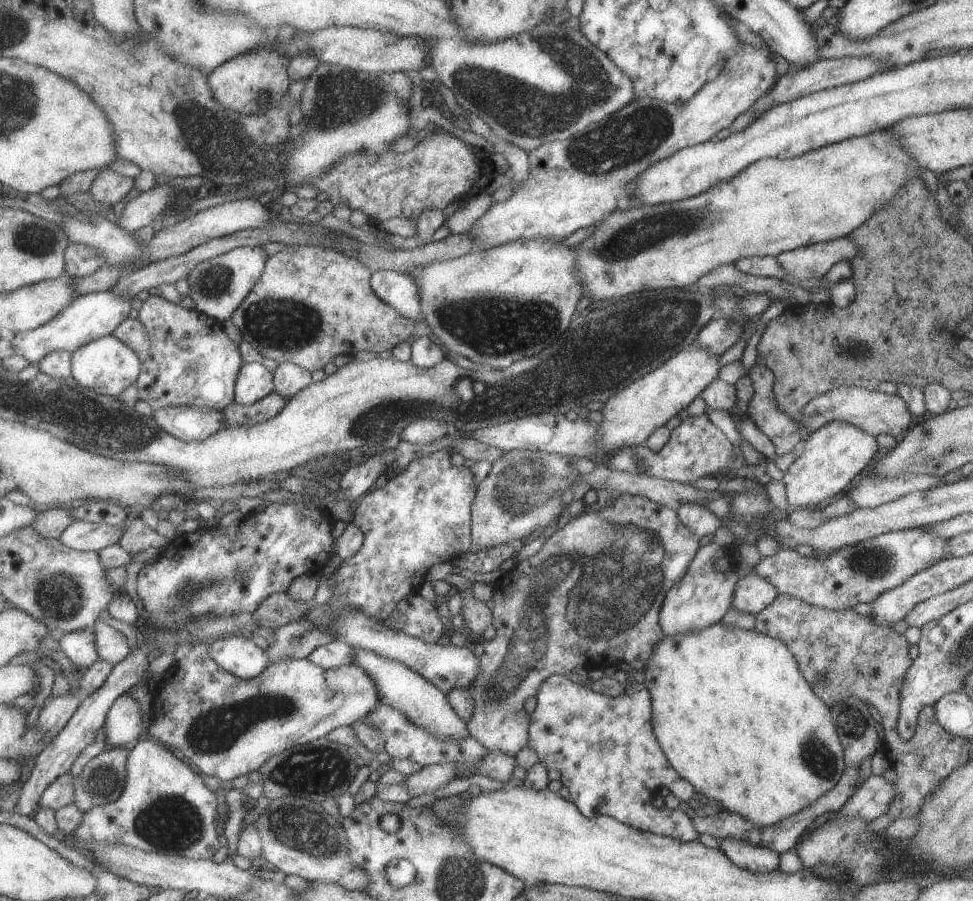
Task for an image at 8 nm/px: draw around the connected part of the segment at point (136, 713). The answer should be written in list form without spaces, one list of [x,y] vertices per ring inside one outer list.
[[[130,694],[123,695],[114,705],[107,723],[110,747],[124,747],[148,736],[142,718],[143,705]]]

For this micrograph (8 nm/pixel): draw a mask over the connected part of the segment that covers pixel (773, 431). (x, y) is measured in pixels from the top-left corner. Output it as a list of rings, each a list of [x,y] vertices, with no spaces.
[[[754,364],[750,368],[750,375],[754,396],[751,398],[747,416],[772,442],[775,454],[784,455],[802,440],[802,424],[778,409],[773,394],[775,377],[766,366]]]

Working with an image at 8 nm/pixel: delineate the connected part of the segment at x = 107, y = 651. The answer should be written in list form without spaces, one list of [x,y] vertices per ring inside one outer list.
[[[99,621],[95,630],[102,660],[112,662],[116,666],[132,655],[132,646],[128,642],[128,636],[122,634],[118,628]]]

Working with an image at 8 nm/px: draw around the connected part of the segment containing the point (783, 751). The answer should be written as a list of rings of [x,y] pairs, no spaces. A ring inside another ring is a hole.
[[[722,622],[708,628],[687,634],[665,636],[655,647],[648,667],[640,674],[641,681],[650,692],[653,707],[653,728],[660,747],[676,773],[684,778],[700,796],[713,798],[720,803],[721,809],[739,815],[757,826],[773,826],[808,809],[834,786],[838,785],[847,768],[845,755],[838,732],[834,714],[831,709],[815,694],[814,690],[801,674],[800,666],[790,650],[779,639],[761,634],[756,628],[747,630],[728,627]]]

